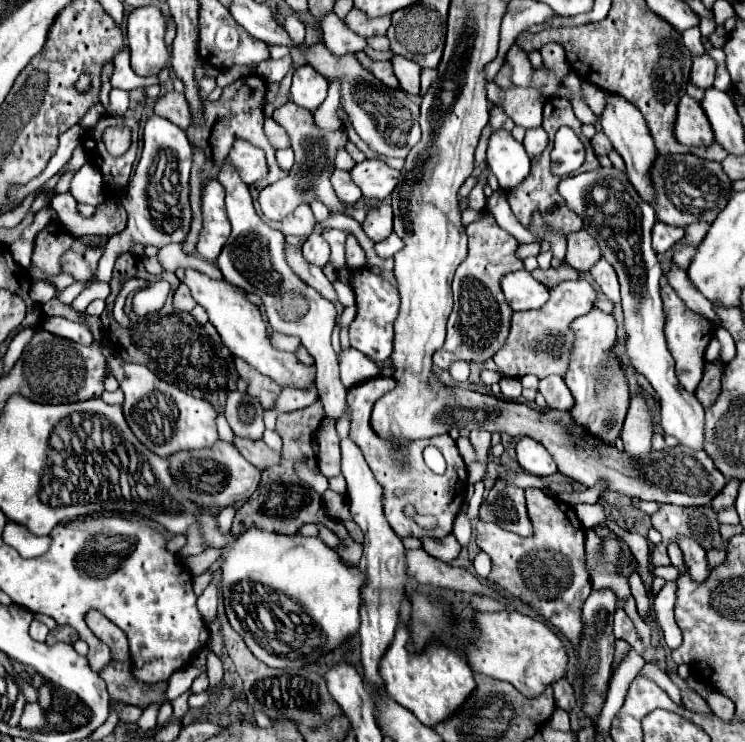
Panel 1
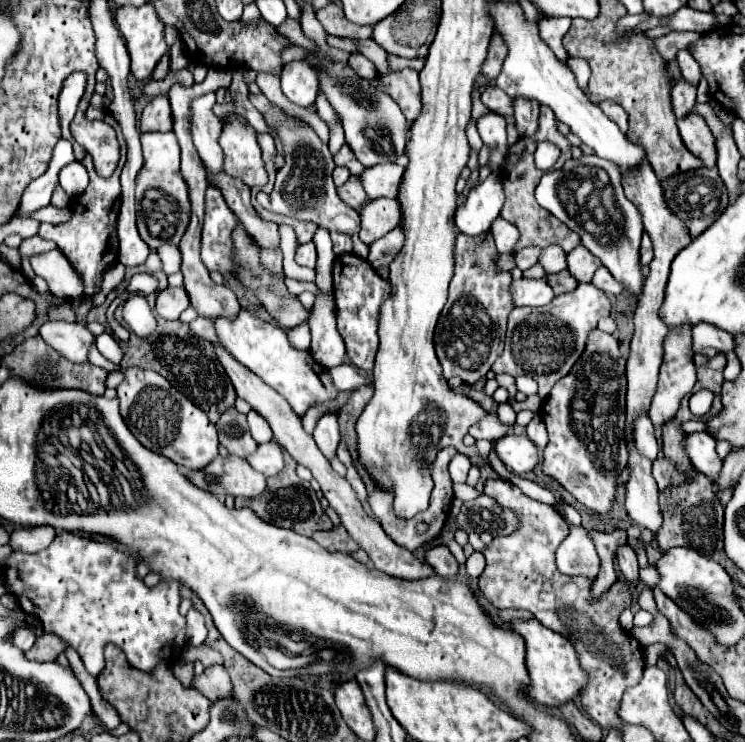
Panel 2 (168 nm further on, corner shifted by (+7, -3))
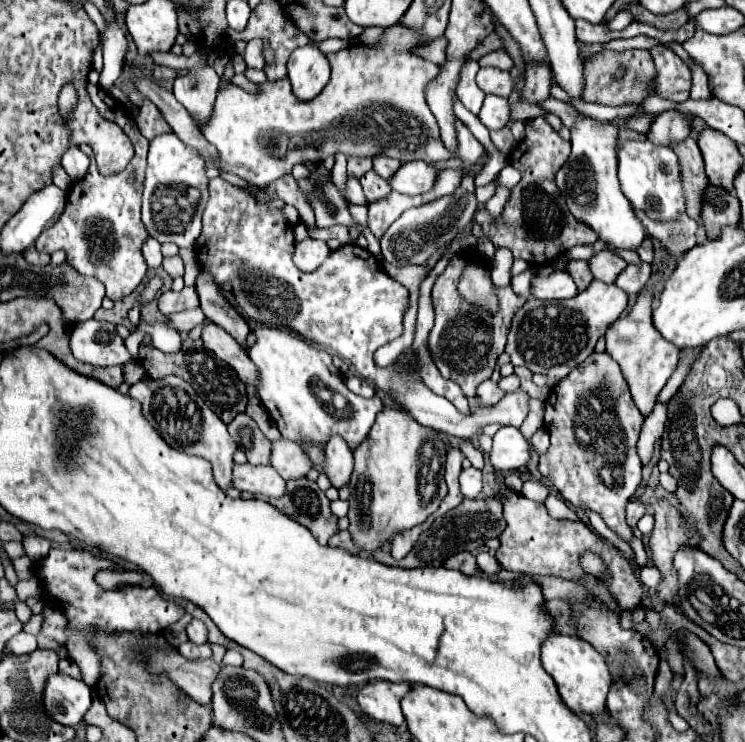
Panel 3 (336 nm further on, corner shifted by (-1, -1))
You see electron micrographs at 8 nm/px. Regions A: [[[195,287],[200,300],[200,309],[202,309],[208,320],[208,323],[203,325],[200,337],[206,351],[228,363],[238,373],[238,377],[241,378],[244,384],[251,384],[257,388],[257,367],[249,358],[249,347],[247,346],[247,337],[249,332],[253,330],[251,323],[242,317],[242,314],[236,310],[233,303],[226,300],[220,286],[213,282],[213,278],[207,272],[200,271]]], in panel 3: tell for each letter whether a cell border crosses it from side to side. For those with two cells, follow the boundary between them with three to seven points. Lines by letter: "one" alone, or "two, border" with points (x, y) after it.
A: two, border (208, 321), (211, 320), (220, 326), (247, 352)

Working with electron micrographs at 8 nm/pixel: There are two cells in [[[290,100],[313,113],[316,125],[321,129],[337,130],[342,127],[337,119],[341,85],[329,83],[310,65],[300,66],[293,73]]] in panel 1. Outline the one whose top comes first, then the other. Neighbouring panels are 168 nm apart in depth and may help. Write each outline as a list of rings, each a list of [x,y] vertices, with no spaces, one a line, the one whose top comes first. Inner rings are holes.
[[[310,65],[300,66],[293,73],[290,100],[310,112],[321,106],[327,98],[329,82]]]
[[[335,81],[329,83],[327,98],[325,98],[321,106],[313,112],[313,118],[316,121],[316,125],[321,129],[337,130],[343,128],[336,116],[340,96],[341,85]]]

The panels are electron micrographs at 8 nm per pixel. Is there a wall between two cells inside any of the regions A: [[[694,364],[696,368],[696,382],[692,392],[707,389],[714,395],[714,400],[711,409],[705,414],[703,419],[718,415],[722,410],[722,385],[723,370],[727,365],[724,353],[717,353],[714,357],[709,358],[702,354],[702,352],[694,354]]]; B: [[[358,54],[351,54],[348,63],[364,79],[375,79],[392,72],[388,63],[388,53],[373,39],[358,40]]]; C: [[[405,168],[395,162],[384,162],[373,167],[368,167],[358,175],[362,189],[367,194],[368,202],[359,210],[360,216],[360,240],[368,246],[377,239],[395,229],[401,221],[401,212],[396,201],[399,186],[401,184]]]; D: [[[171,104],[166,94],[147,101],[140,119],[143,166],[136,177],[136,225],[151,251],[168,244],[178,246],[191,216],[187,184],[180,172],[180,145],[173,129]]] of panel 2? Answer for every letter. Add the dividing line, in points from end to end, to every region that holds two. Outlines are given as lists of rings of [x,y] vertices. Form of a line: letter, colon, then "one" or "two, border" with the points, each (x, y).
A: one
B: two, border (358, 54), (361, 53), (372, 63), (378, 75)
C: two, border (395, 198), (380, 197), (368, 200)
D: two, border (140, 132), (153, 130), (171, 132)

